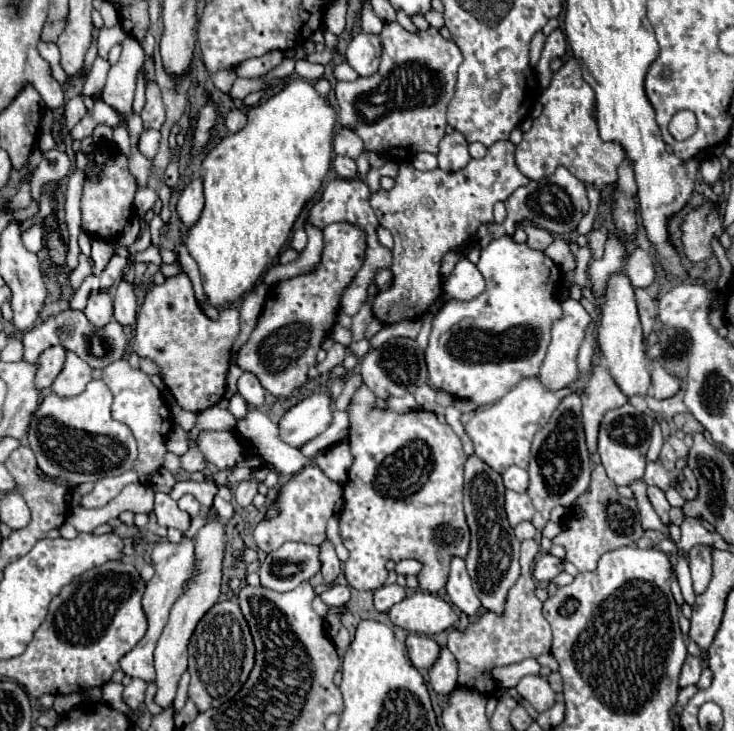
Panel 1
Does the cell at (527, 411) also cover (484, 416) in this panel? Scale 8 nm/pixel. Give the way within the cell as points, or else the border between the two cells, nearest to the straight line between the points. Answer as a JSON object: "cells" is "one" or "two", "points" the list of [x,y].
{"cells":"one","points":[[506,416]]}

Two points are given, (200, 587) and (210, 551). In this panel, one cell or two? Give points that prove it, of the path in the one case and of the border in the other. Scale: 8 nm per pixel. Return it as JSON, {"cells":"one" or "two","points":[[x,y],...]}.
{"cells":"one","points":[[213,570]]}

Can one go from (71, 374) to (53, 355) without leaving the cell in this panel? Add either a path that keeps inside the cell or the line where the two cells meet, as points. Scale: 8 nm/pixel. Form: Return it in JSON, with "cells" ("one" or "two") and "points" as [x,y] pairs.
{"cells":"two","points":[[50,391],[54,379],[58,377],[60,371],[62,371],[63,369],[63,362],[65,362],[67,350]]}

